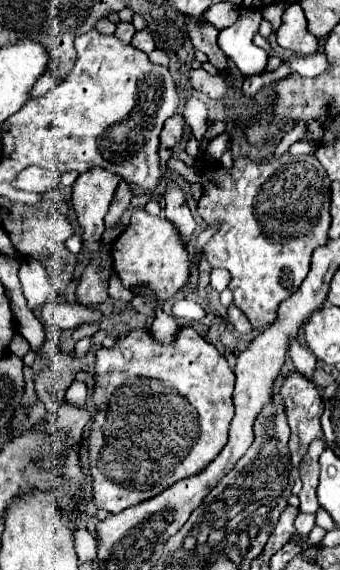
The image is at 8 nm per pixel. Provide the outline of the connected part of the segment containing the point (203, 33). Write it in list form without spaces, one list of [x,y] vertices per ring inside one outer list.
[[[187,18],[189,22],[189,36],[191,36],[191,42],[197,50],[205,52],[209,56],[209,62],[219,68],[219,70],[225,70],[227,68],[227,58],[225,54],[221,52],[221,48],[217,46],[217,34],[219,30],[205,22],[205,20],[195,20],[195,18]]]

